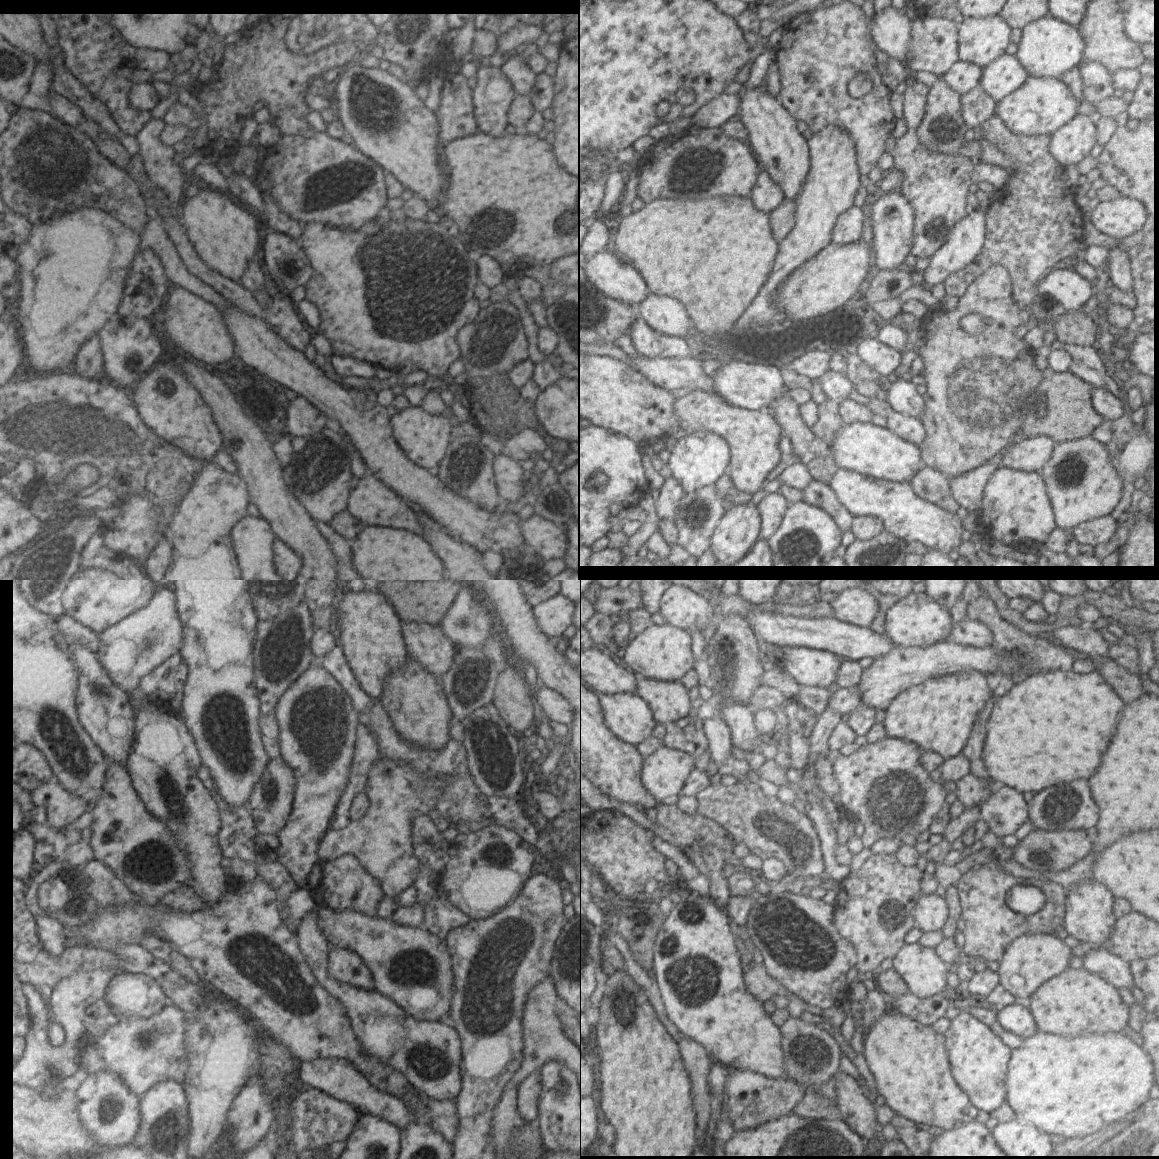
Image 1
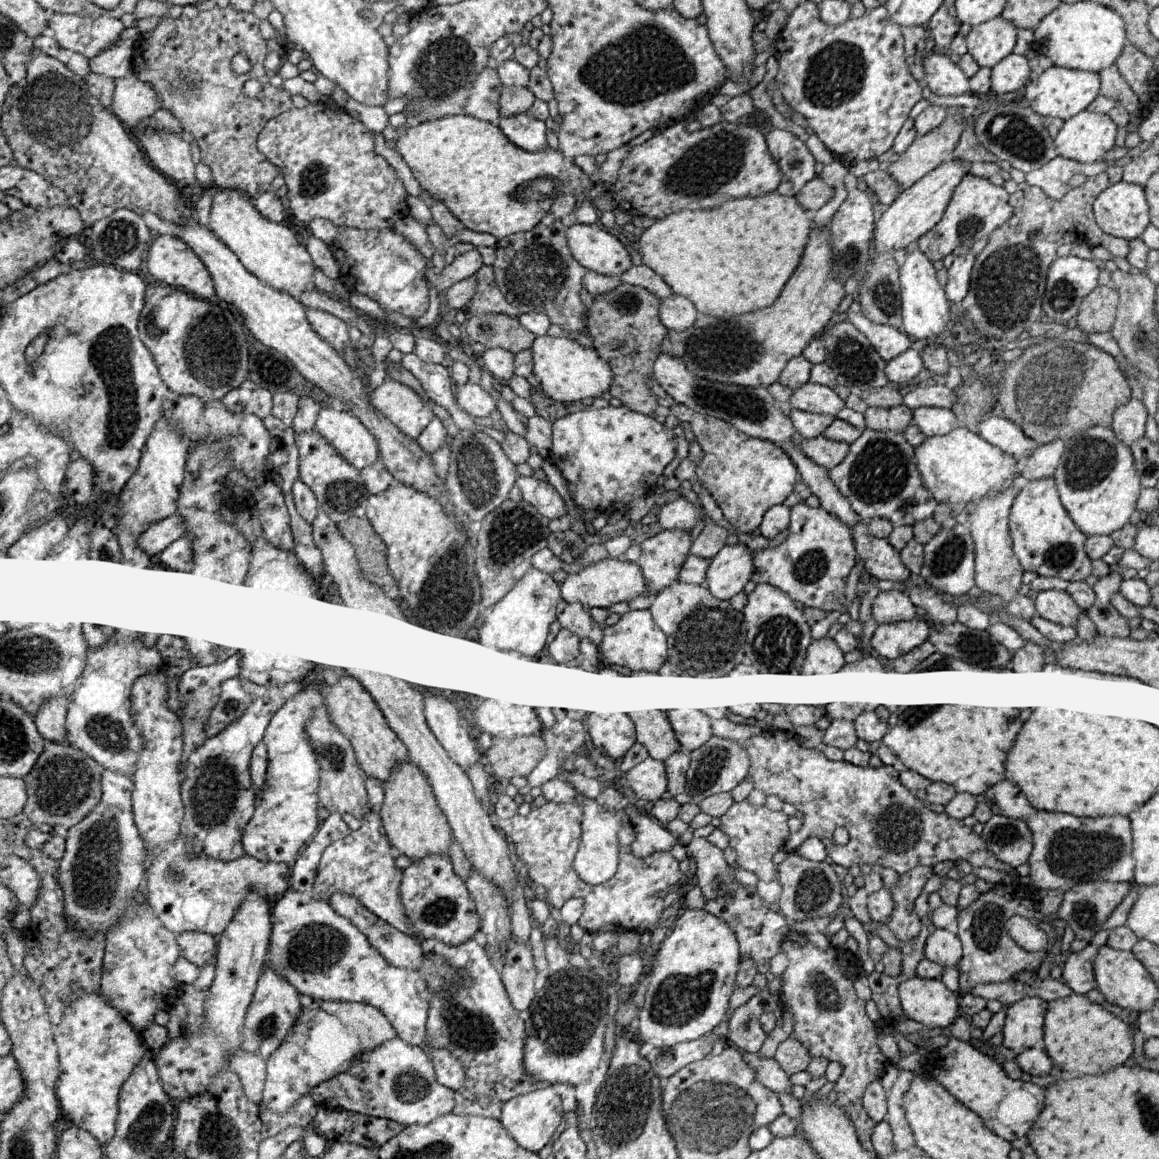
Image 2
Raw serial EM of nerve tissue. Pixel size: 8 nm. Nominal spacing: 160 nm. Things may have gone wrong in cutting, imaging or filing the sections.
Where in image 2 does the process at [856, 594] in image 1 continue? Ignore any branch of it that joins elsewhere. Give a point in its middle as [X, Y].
[891, 606]

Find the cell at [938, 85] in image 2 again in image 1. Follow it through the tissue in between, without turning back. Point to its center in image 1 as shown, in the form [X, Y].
[891, 30]

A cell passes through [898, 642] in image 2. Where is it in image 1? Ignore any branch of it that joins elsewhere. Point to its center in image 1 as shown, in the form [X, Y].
[916, 621]

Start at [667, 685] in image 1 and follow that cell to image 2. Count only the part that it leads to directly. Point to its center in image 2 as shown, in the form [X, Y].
[693, 728]

